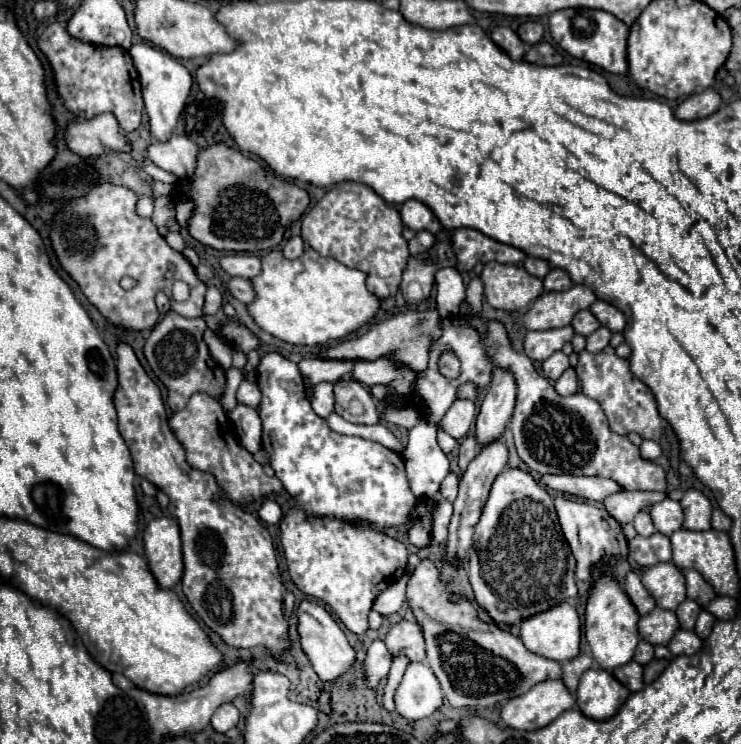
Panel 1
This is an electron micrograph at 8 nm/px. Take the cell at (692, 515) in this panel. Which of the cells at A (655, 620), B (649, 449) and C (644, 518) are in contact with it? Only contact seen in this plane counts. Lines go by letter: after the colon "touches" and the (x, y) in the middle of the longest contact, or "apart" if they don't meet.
A: apart
B: apart
C: apart

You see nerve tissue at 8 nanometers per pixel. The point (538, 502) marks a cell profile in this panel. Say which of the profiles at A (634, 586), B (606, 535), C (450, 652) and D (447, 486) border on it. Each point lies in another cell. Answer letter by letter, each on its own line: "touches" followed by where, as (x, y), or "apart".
A: apart
B: touches (565, 538)
C: touches (499, 624)
D: apart

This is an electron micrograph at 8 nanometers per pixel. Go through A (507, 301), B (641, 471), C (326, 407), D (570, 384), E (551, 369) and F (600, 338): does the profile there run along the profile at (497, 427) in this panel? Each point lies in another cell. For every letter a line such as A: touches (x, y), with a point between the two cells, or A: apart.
A: apart
B: touches (516, 391)
C: apart
D: apart
E: apart
F: apart

